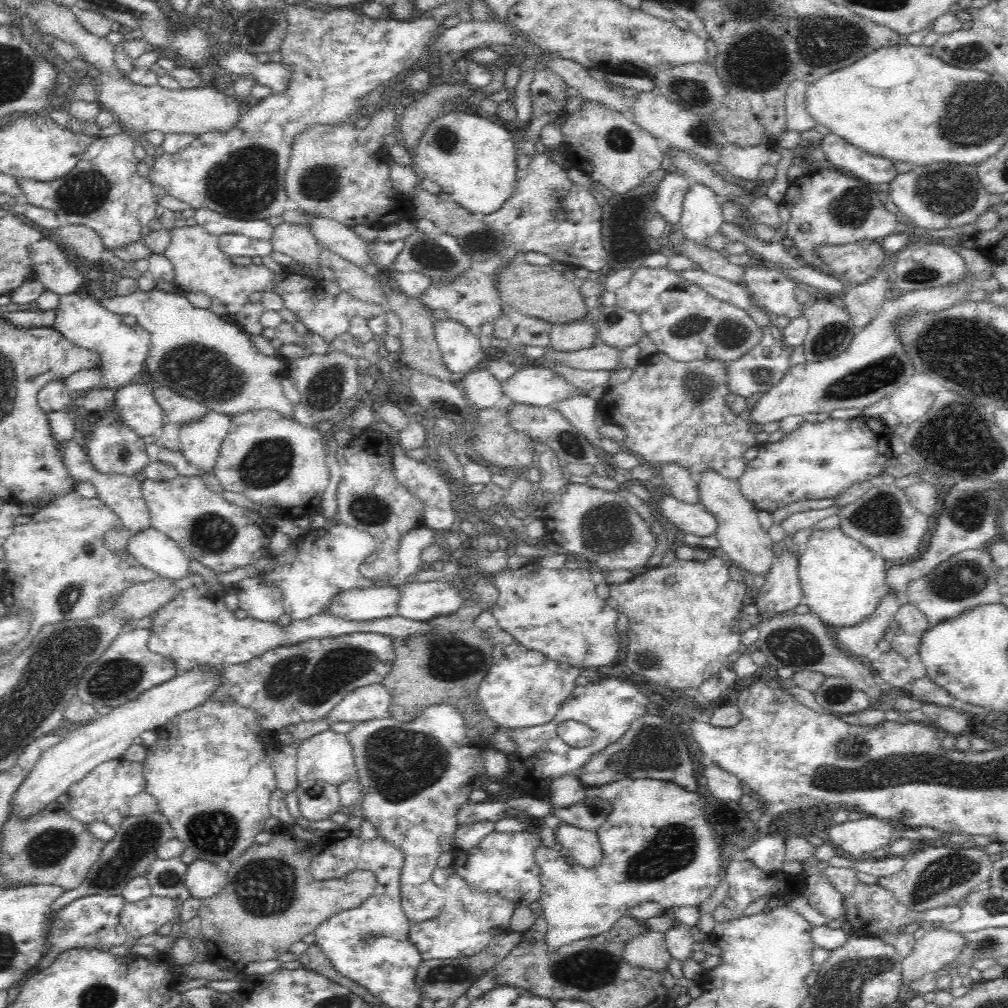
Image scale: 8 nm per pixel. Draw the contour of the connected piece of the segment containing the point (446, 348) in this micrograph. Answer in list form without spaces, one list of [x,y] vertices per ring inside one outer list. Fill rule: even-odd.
[[[454,319],[436,320],[433,324],[437,345],[439,346],[446,368],[454,377],[462,377],[481,367],[487,359],[483,353],[484,340],[476,336],[468,327]]]

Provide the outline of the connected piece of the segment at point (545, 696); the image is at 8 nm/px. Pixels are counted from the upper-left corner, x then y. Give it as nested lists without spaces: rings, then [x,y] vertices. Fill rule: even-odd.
[[[482,611],[473,625],[490,639],[491,661],[476,695],[482,714],[498,728],[521,729],[554,720],[561,702],[575,687],[582,667],[551,661],[542,653],[528,650],[514,635],[502,630],[491,611]]]

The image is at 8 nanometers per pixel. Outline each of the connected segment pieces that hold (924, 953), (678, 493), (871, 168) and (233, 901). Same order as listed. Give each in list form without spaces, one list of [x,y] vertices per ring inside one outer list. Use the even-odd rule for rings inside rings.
[[[933,926],[922,931],[917,937],[914,951],[902,961],[899,999],[913,999],[916,994],[912,984],[926,973],[938,970],[944,963],[958,956],[962,944],[962,933],[952,928]]]
[[[674,464],[667,465],[659,473],[663,479],[663,488],[668,494],[686,504],[699,504],[699,494],[696,482],[682,467]]]
[[[832,133],[818,141],[826,156],[826,166],[855,177],[867,184],[886,184],[896,176],[893,161],[868,154]]]
[[[280,825],[272,830],[273,839],[267,844],[255,844],[242,856],[238,856],[234,862],[230,865],[229,872],[226,874],[226,884],[222,891],[213,898],[202,901],[200,907],[198,908],[197,916],[201,919],[201,936],[205,940],[205,946],[207,949],[207,961],[215,964],[218,970],[223,970],[224,972],[231,972],[233,976],[238,976],[238,974],[244,974],[244,969],[248,964],[252,962],[262,962],[262,960],[274,960],[280,958],[280,956],[289,952],[289,948],[295,942],[302,941],[304,936],[314,933],[315,930],[328,918],[333,915],[350,911],[355,907],[361,906],[370,896],[373,894],[377,886],[377,881],[374,874],[369,871],[355,871],[351,874],[346,874],[342,878],[333,878],[330,880],[315,880],[309,872],[309,864],[311,862],[311,856],[309,853],[310,842],[297,839],[292,834],[280,833]]]

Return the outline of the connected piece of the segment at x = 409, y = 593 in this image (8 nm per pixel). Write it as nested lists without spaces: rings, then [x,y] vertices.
[[[440,579],[419,583],[410,581],[399,592],[397,614],[422,622],[456,612],[464,602],[457,583],[447,585]]]

